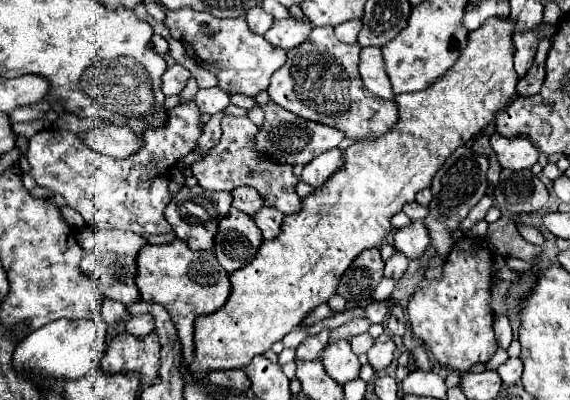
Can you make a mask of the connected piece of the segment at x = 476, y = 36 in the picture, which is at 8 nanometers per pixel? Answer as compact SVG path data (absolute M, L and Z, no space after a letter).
M490 17L480 29L468 33L468 45L456 65L434 85L416 93L402 93L396 97L400 107L400 119L390 129L390 133L366 141L354 143L342 153L342 167L334 173L322 187L314 189L312 195L302 199L302 209L296 215L286 215L282 221L282 231L272 241L262 241L254 261L230 275L232 290L228 301L210 315L198 317L194 323L194 343L196 357L190 365L190 373L196 377L206 377L210 371L240 369L250 365L256 355L262 355L272 347L272 343L282 341L286 333L302 323L302 319L320 303L326 303L338 287L342 273L350 263L370 247L378 247L392 231L390 219L410 201L416 193L430 187L436 171L444 161L470 139L474 139L494 117L514 99L518 75L512 67L514 43L512 43L514 19L510 17Z

